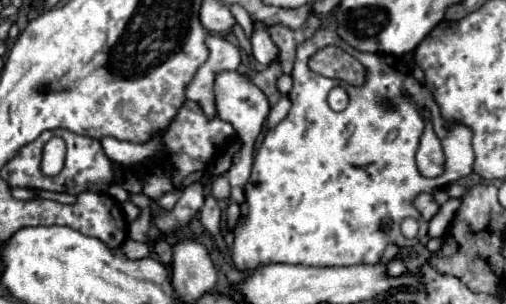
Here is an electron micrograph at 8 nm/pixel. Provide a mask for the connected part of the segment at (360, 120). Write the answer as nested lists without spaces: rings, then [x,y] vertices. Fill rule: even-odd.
[[[319,29],[311,39],[297,47],[295,69],[291,73],[293,89],[289,91],[291,109],[287,117],[273,129],[265,133],[261,147],[255,153],[253,173],[245,185],[245,201],[249,205],[247,215],[239,217],[235,227],[235,243],[233,243],[233,263],[239,271],[253,271],[261,265],[269,263],[293,263],[293,265],[309,265],[309,267],[339,267],[339,265],[371,265],[377,263],[389,243],[397,243],[399,247],[417,245],[421,237],[427,235],[429,223],[421,219],[415,197],[419,193],[433,193],[435,189],[443,189],[449,183],[467,177],[473,171],[473,149],[471,139],[473,133],[463,123],[447,123],[441,115],[431,91],[427,85],[417,83],[411,71],[403,63],[401,57],[381,55],[381,53],[361,53],[349,43],[345,43],[335,31]],[[325,45],[339,45],[353,57],[357,57],[367,69],[367,83],[361,87],[347,85],[339,79],[329,79],[313,73],[307,67],[307,59]],[[335,87],[343,87],[349,95],[349,107],[341,113],[335,113],[327,105],[327,93]],[[419,107],[427,107],[433,117],[433,129],[443,143],[445,153],[445,173],[439,177],[423,177],[415,163],[415,153],[419,149],[419,139],[423,133],[423,119],[419,115]],[[405,217],[413,217],[419,221],[421,229],[415,239],[405,239],[401,235],[401,221]]]

